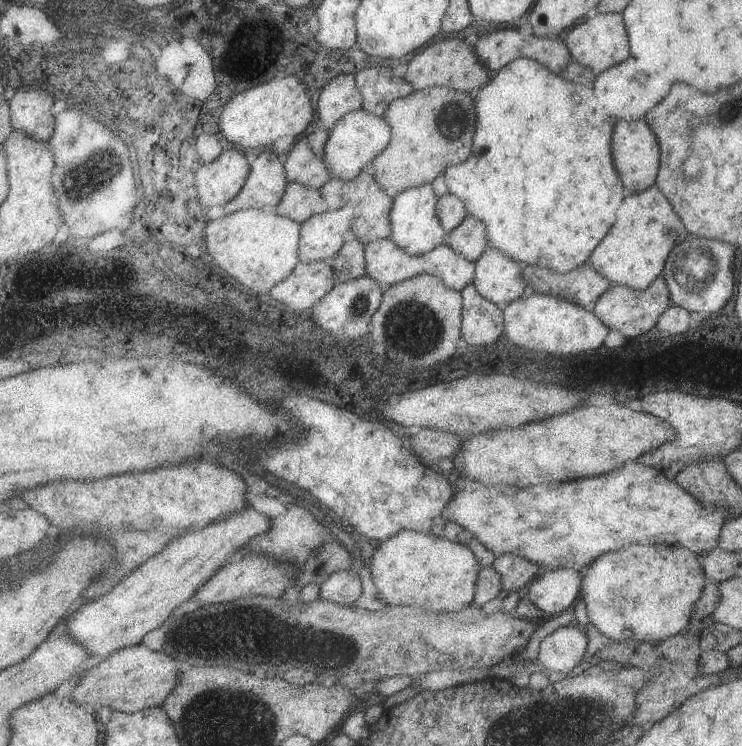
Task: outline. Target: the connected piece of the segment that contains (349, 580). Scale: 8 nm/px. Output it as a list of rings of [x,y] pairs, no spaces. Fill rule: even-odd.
[[[355,568],[354,570],[339,570],[339,572],[336,572],[322,587],[320,587],[319,598],[327,600],[327,602],[357,607],[357,600],[361,598],[363,591],[362,578],[357,574]]]

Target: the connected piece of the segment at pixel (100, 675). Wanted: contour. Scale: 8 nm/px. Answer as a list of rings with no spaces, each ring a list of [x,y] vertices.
[[[145,644],[127,647],[118,650],[115,654],[110,654],[109,658],[103,659],[97,668],[91,670],[76,686],[76,689],[70,694],[75,704],[85,706],[96,714],[103,708],[110,708],[113,712],[136,713],[148,708],[162,707],[165,700],[171,696],[171,692],[177,688],[181,678],[181,672],[175,668],[175,660],[171,654],[165,650],[151,650]]]

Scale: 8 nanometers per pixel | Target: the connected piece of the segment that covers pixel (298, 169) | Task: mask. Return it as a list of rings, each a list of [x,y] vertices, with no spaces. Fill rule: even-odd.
[[[318,127],[295,142],[285,157],[287,180],[321,190],[333,178],[325,164],[325,148],[329,140],[330,131]]]

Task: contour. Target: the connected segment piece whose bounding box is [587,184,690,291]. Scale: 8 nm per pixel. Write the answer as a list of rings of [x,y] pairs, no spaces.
[[[654,184],[643,192],[628,193],[618,208],[615,226],[610,228],[602,242],[591,251],[587,262],[595,272],[610,280],[611,286],[618,284],[642,291],[661,275],[671,248],[689,236],[665,195]]]

